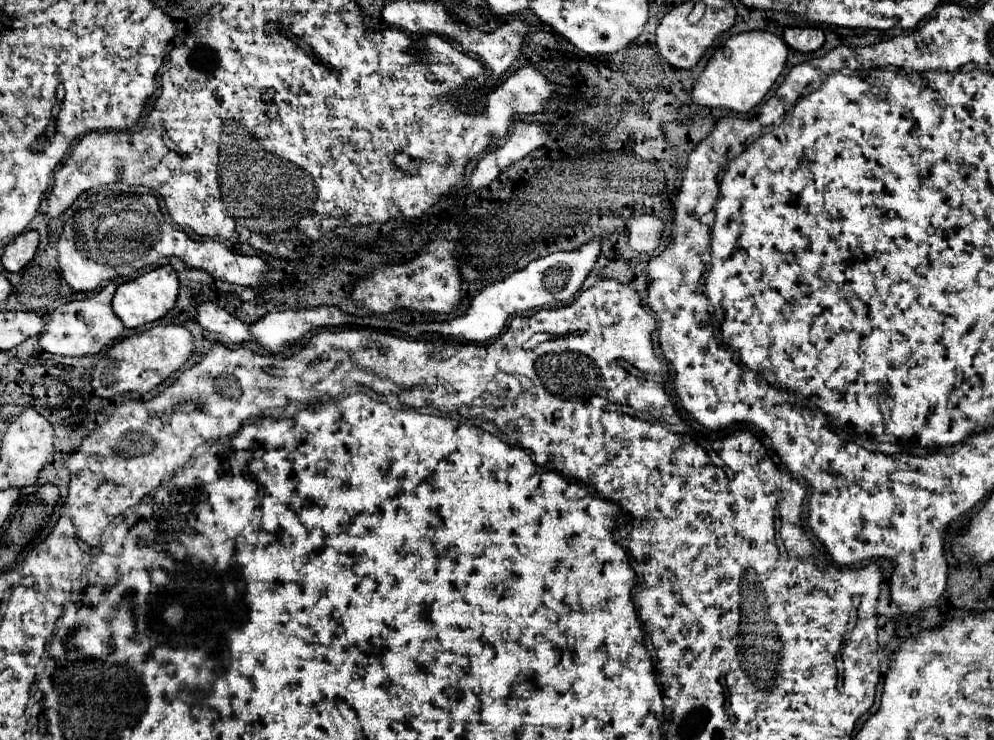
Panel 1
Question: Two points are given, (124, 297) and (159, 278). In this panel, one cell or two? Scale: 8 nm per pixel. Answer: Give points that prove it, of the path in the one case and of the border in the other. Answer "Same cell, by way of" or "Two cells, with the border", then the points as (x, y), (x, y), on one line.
Same cell, by way of (144, 290)

